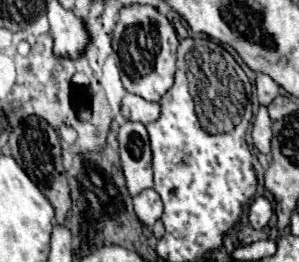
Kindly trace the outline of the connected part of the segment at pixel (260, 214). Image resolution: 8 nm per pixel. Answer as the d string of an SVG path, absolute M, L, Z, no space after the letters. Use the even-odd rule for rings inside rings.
M256 197L256 199L252 201L250 209L248 209L250 225L252 225L254 229L260 231L260 229L264 229L264 227L268 225L270 217L272 217L272 207L270 207L268 199L264 199L264 197Z

